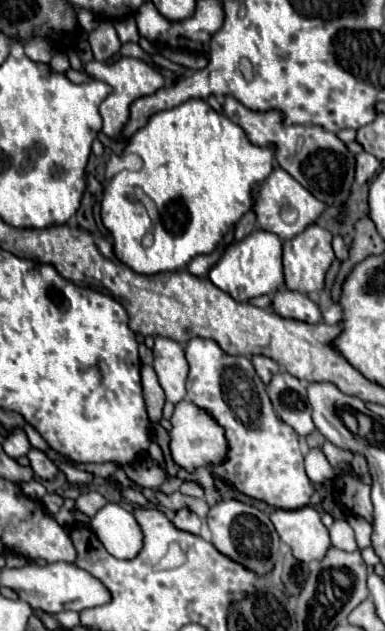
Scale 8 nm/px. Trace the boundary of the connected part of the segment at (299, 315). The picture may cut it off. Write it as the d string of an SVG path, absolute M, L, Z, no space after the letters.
M279 290L273 298L271 298L271 310L283 318L293 318L293 320L301 320L307 324L317 324L321 322L321 312L317 308L317 304L301 294L301 292L293 292L293 290Z

